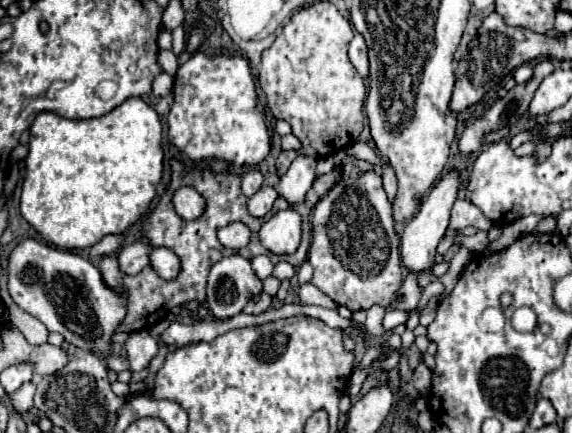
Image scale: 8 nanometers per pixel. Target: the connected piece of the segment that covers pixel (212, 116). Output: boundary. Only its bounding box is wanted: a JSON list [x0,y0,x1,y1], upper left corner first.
[168,53,271,165]

